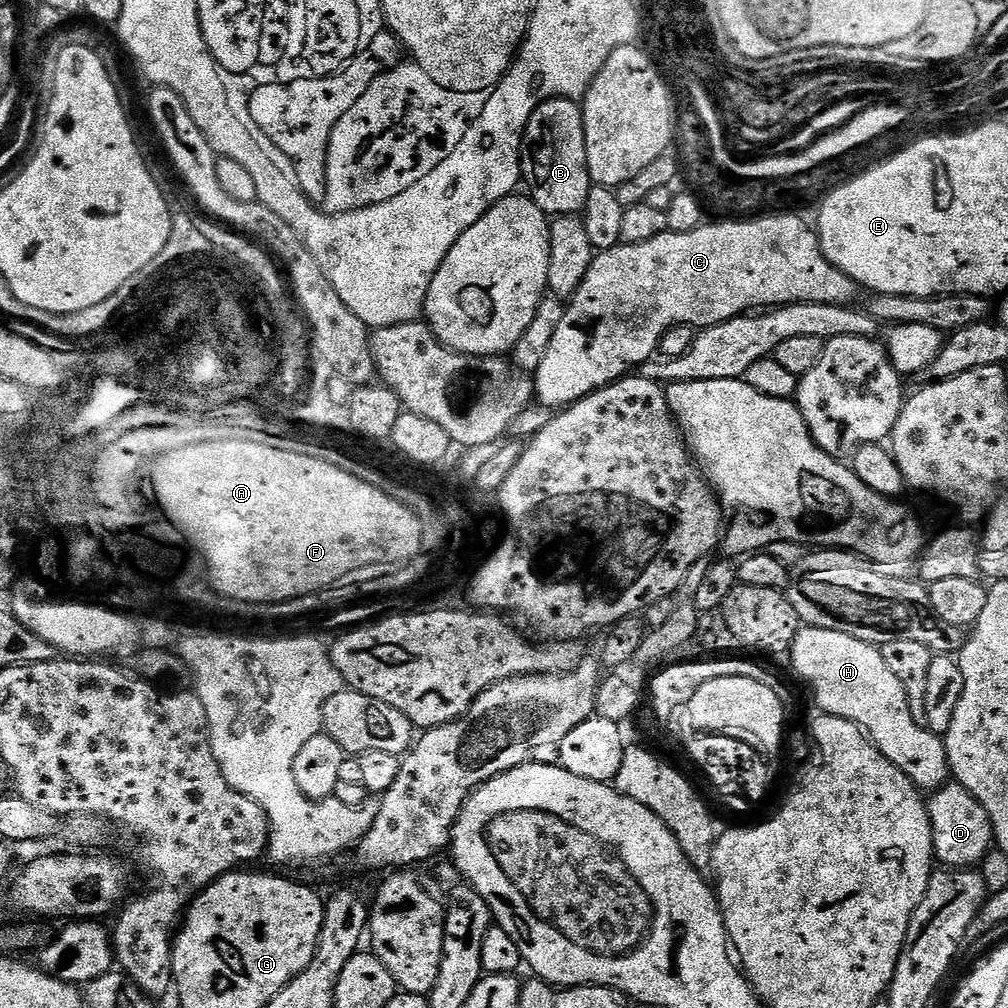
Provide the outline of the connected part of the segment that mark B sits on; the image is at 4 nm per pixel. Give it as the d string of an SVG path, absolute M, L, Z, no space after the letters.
M563 98L559 100L547 100L536 107L534 114L530 114L530 122L524 128L524 140L520 144L520 175L526 188L528 184L528 189L526 189L527 195L549 217L571 216L573 214L583 213L584 207L586 206L588 191L593 188L594 185L590 178L588 163L586 162L586 130L584 129L584 114L581 105L577 103L576 100L565 100Z

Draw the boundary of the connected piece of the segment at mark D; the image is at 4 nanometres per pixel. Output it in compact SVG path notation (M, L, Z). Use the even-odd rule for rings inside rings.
M949 782L931 793L927 806L932 823L932 850L935 859L946 868L975 869L994 844L992 823L984 807L961 784L955 782Z

